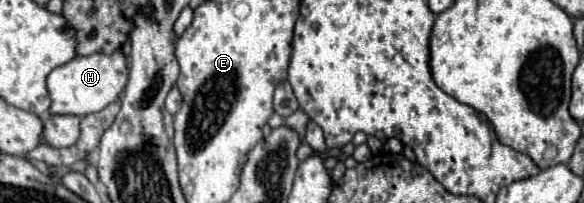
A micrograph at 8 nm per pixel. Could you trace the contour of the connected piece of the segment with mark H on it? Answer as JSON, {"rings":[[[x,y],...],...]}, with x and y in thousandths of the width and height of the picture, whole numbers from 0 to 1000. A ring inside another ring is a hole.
{"rings":[[[209,241],[195,261],[161,261],[151,281],[130,281],[113,320],[96,330],[82,369],[82,448],[86,448],[86,557],[92,567],[154,567],[175,547],[182,517],[195,507],[219,399],[219,291]]]}

